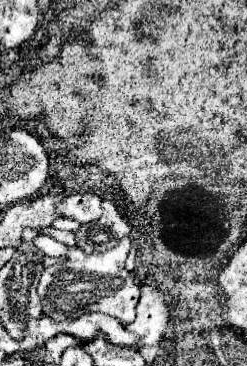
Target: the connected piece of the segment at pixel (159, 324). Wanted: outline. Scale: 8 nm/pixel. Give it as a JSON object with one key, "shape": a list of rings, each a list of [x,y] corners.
{"shape":[[[141,286],[141,290],[143,290],[143,296],[137,306],[137,336],[141,336],[141,344],[155,346],[165,336],[165,332],[169,328],[171,312],[169,312],[169,304],[167,304],[165,296],[161,296],[161,292],[157,292],[157,288]]]}

